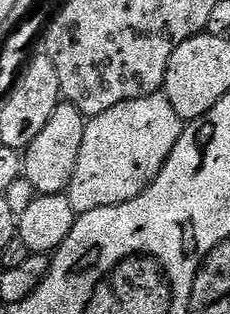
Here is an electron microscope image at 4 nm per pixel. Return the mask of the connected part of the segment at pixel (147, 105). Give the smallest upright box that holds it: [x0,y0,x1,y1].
[68,94,184,213]

